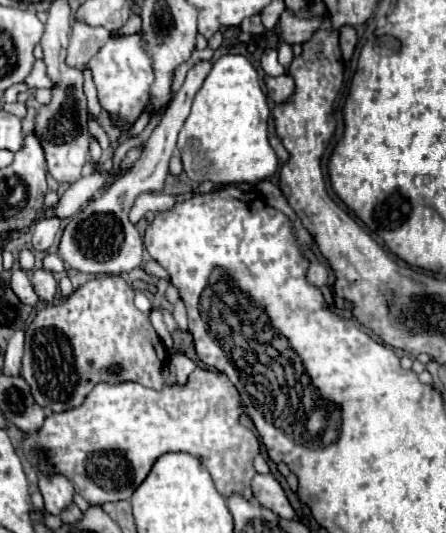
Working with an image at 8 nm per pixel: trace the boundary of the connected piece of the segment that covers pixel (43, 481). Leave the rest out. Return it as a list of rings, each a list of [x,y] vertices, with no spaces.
[[[39,475],[39,491],[45,499],[45,509],[53,515],[59,515],[69,503],[73,503],[75,489],[67,477],[55,475]]]

